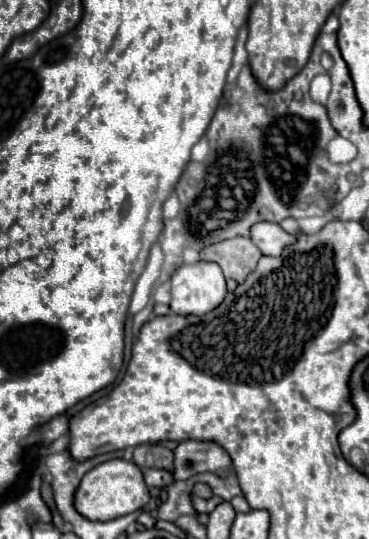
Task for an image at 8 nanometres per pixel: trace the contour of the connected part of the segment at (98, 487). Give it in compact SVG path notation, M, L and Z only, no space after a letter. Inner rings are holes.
M111 459L97 467L93 467L79 483L75 491L75 509L89 521L111 521L143 509L149 503L151 495L147 485L143 483L141 469L125 459Z

